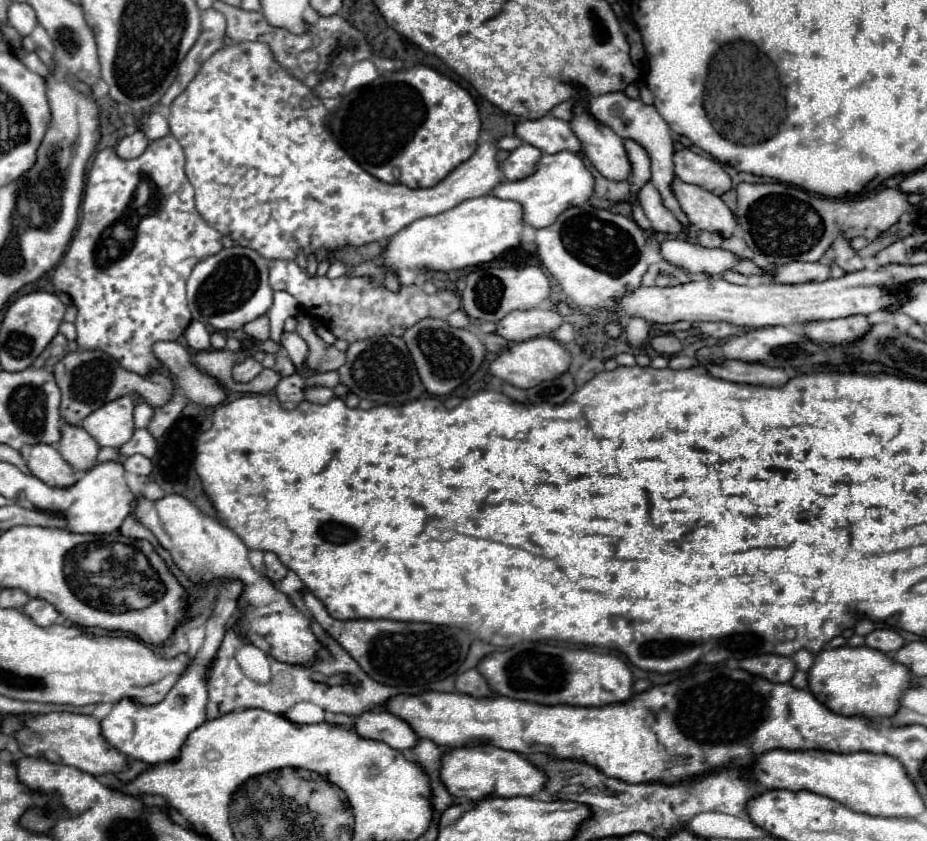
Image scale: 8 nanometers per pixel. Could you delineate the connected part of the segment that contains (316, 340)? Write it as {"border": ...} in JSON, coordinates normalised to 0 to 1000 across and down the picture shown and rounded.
{"border":[[[321,373],[321,390],[319,395],[330,404],[334,421],[330,426],[330,435],[337,442],[356,442],[356,440],[365,440],[371,430],[373,423],[371,419],[362,416],[360,411],[354,411],[337,390],[334,380],[330,380],[326,373]]]}

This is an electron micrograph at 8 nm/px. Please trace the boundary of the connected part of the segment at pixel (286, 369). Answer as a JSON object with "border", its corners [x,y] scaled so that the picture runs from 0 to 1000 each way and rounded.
{"border":[[[300,421],[300,423],[298,423],[298,435],[296,435],[296,440],[298,440],[302,447],[315,447],[315,445],[319,442],[317,433],[315,433],[313,426],[306,423],[306,421]]]}

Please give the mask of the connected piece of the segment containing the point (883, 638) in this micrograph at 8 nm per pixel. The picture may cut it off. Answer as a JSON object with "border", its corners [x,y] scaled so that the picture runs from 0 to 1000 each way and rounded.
{"border":[[[945,747],[943,751],[932,756],[932,763],[934,763],[934,768],[939,768],[943,773],[951,773],[954,778],[967,775],[975,768],[973,756],[967,749],[960,749],[960,747]]]}

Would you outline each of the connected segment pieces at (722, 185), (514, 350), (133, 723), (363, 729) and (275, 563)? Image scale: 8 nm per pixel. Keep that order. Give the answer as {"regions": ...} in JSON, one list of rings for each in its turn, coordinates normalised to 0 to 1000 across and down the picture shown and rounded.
{"regions":[[[[742,176],[727,183],[727,205],[731,214],[755,221],[775,233],[783,231],[790,224],[787,209],[770,188],[759,188]]],[[[583,400],[583,402],[574,402],[567,407],[559,407],[552,409],[548,416],[544,416],[531,433],[529,433],[529,445],[533,445],[535,449],[557,459],[557,461],[576,461],[583,454],[589,452],[598,452],[606,445],[611,445],[615,438],[615,421],[611,414],[606,414],[606,409],[602,409],[598,402],[593,400]]],[[[239,692],[237,704],[231,718],[231,730],[222,740],[222,761],[216,768],[216,773],[205,782],[201,797],[192,806],[192,811],[186,816],[186,820],[177,828],[175,835],[157,839],[142,830],[132,830],[125,835],[119,844],[119,849],[108,859],[110,875],[119,887],[123,887],[127,894],[136,897],[138,901],[153,904],[157,908],[173,908],[188,904],[194,894],[194,887],[203,878],[203,873],[214,866],[218,859],[222,859],[222,801],[227,797],[227,790],[233,780],[233,773],[242,759],[244,742],[248,732],[257,725],[257,711],[261,709],[261,692]]],[[[397,844],[395,849],[388,849],[384,854],[382,870],[388,878],[416,882],[425,892],[440,892],[449,885],[444,866],[416,844]]],[[[285,656],[285,668],[287,668],[287,685],[293,690],[293,692],[300,692],[309,685],[311,675],[304,673],[304,668],[300,666],[298,659],[293,656]]]]}

